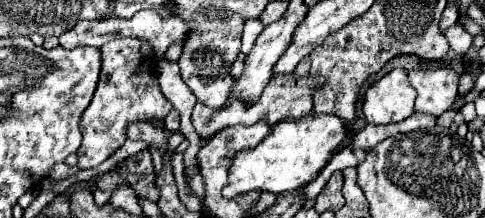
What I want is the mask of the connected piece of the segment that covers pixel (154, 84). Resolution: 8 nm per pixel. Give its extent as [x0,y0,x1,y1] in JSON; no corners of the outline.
[78,39,172,169]

